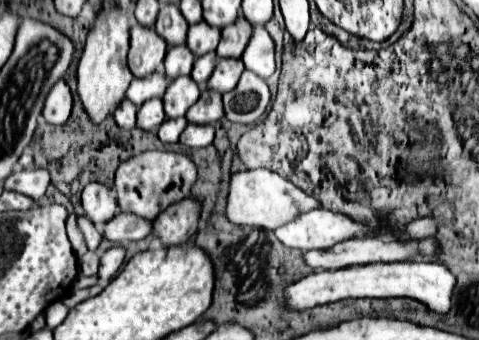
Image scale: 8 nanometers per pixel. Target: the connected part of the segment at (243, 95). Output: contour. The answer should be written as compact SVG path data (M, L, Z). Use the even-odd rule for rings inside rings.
M244 70L240 82L232 92L224 94L224 116L230 122L252 124L256 122L270 102L266 82L250 70Z

